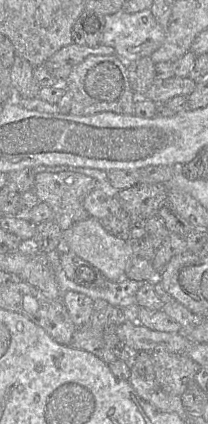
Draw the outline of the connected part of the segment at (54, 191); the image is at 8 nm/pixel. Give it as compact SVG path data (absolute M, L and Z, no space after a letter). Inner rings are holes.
M42 172L35 176L34 192L41 202L50 206L52 220L64 232L73 224L89 218L83 201L97 186L96 180L81 173Z

